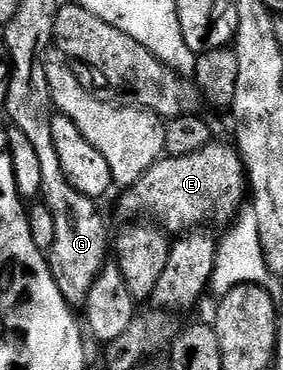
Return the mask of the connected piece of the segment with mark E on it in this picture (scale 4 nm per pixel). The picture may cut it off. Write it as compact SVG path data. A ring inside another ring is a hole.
M218 140L211 141L210 145L200 148L200 152L192 152L188 156L171 158L163 156L147 168L142 176L130 187L121 191L122 199L118 202L118 210L126 220L138 220L143 214L143 219L157 224L165 230L167 235L181 236L193 231L197 222L226 222L237 215L243 203L248 198L248 179L246 177L246 165L242 162L242 156L233 145L225 146Z

